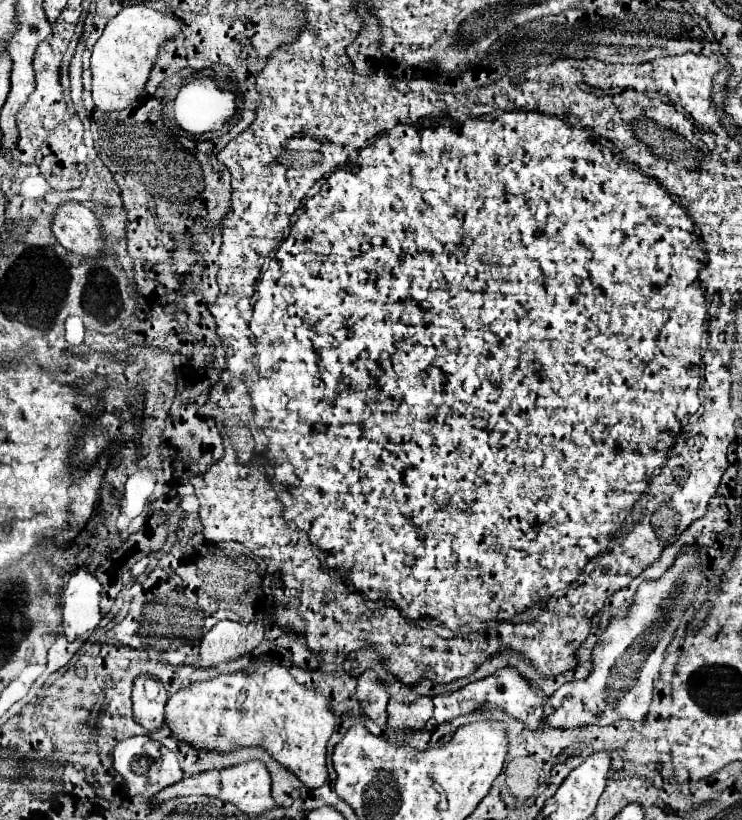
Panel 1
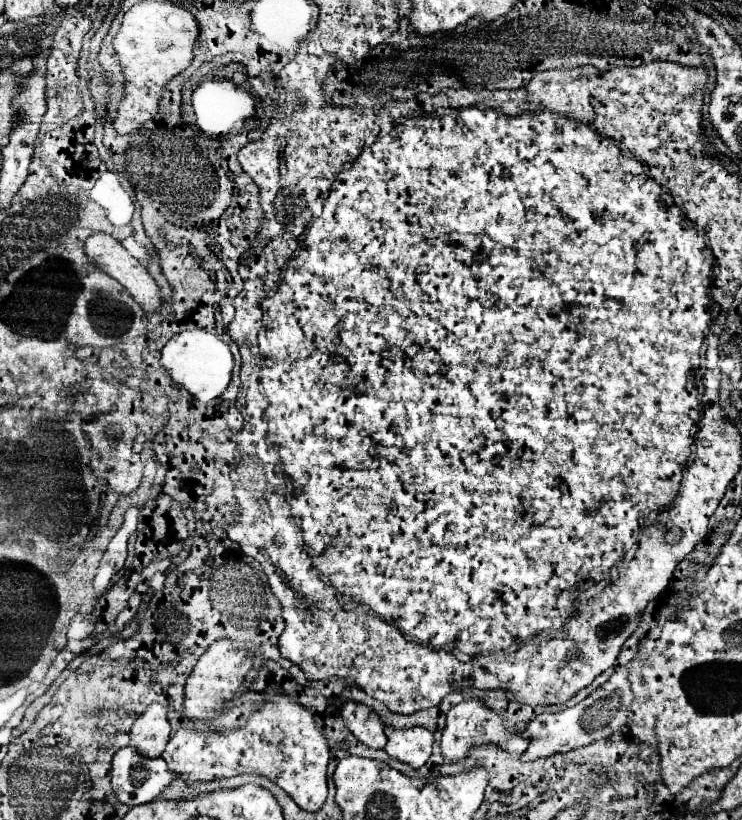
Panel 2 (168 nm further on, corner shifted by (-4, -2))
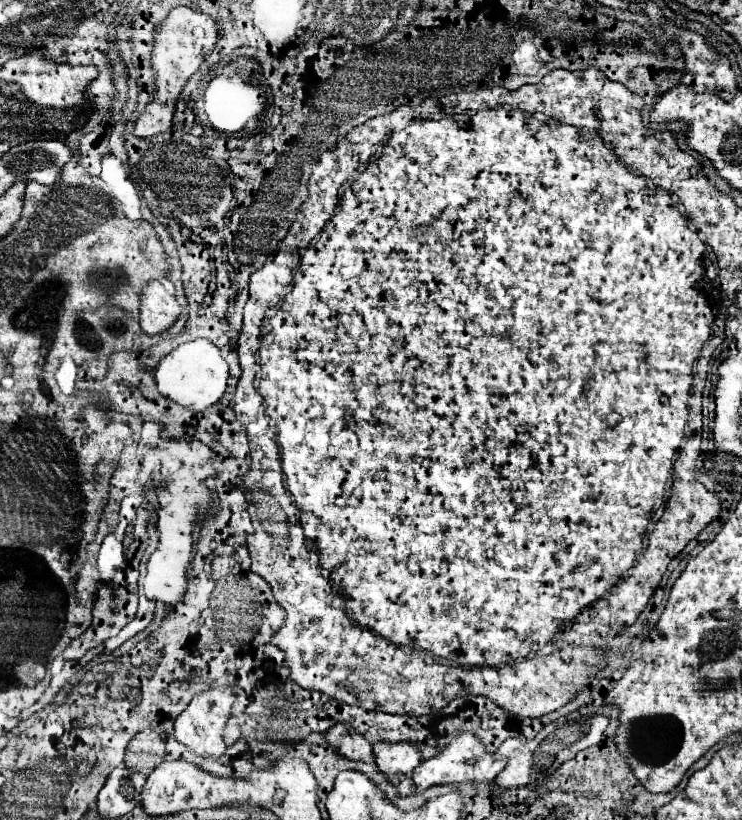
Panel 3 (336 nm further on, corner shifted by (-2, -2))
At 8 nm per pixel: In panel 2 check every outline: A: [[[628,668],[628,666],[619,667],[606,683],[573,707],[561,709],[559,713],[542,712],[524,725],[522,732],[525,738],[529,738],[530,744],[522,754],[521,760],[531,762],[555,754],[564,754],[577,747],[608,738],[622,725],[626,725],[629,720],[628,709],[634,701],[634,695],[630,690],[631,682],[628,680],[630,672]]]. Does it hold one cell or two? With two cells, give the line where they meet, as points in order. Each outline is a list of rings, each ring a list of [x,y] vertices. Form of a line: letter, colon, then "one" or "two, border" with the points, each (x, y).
A: one

